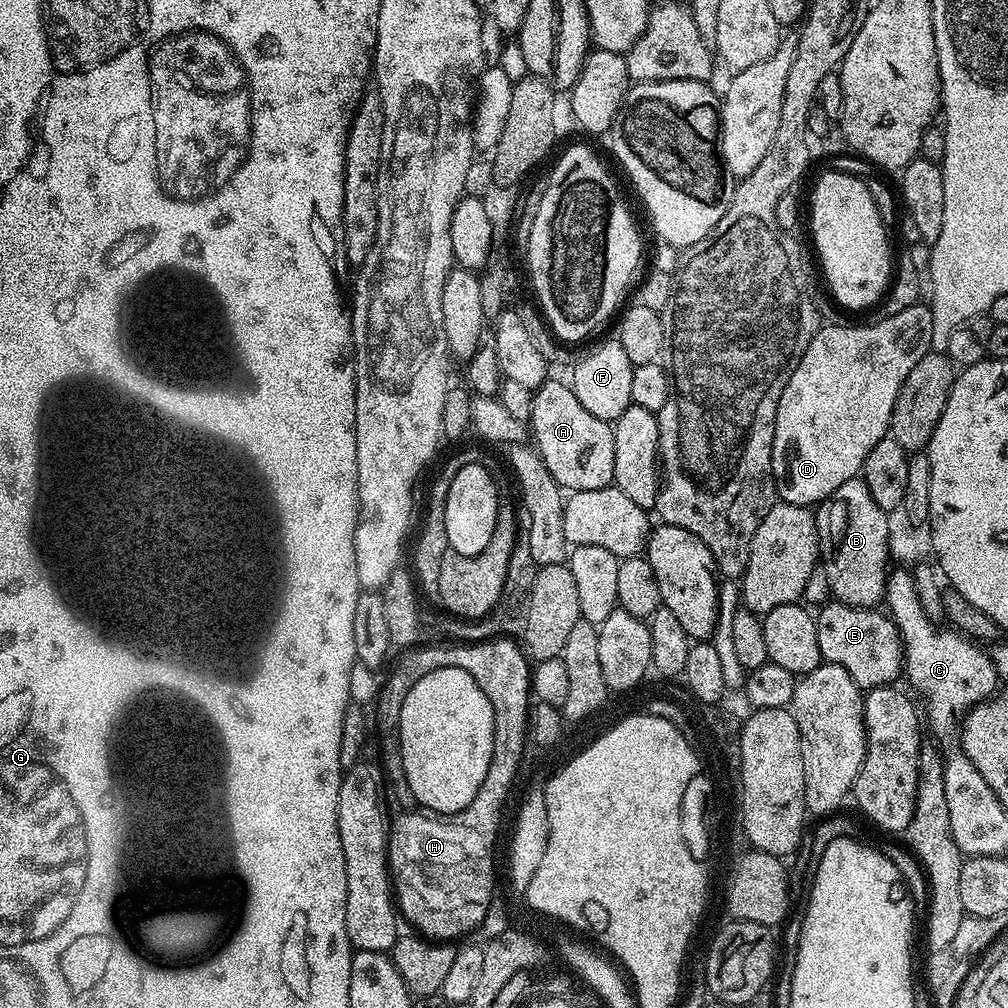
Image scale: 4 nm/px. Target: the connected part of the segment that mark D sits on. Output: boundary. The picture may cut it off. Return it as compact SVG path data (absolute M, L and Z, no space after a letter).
M917 302L906 310L898 310L898 314L881 315L877 324L828 324L825 323L814 334L810 346L802 354L798 366L794 366L794 374L790 374L790 382L786 382L786 390L782 390L782 398L778 398L778 414L774 422L774 446L772 447L772 477L776 479L776 494L783 503L797 504L803 508L818 506L827 500L842 482L857 479L863 473L866 454L878 446L880 440L889 435L892 426L894 402L902 390L902 382L906 382L906 374L918 366L918 362L932 348L932 309L927 303Z

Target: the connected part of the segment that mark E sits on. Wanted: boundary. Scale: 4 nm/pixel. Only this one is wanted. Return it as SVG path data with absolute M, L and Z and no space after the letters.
M829 602L819 609L815 613L816 617L816 629L818 630L818 650L820 651L821 657L827 663L830 664L841 664L846 670L846 674L850 674L850 678L854 678L854 682L862 690L870 688L887 688L897 683L896 679L901 679L904 671L904 643L900 641L900 632L896 628L895 622L892 617L885 614L883 611L877 610L876 608L849 608L847 604L841 604L839 602Z

